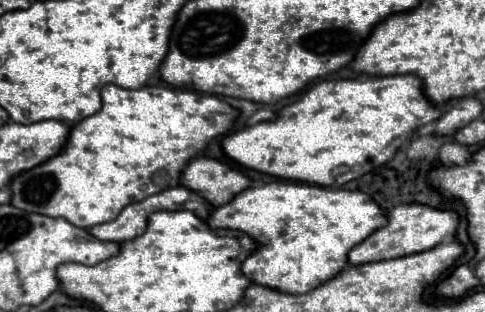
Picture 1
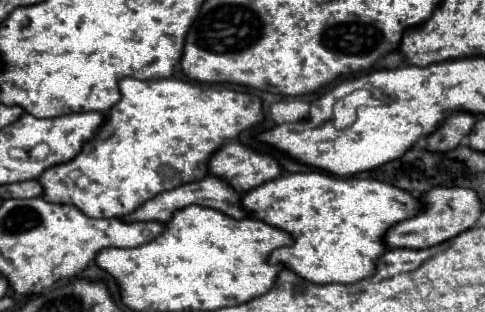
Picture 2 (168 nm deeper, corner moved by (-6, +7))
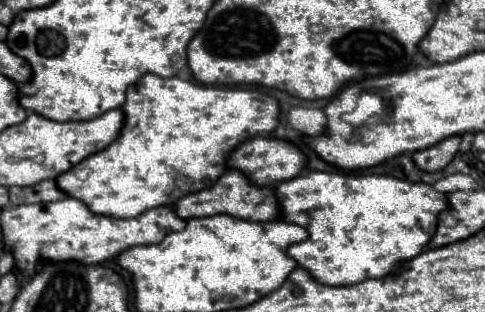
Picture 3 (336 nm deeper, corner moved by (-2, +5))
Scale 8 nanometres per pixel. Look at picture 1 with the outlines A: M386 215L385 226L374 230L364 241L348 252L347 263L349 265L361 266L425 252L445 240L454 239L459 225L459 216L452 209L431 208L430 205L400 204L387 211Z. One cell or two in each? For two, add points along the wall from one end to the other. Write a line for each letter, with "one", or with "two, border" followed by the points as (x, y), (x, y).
A: one

